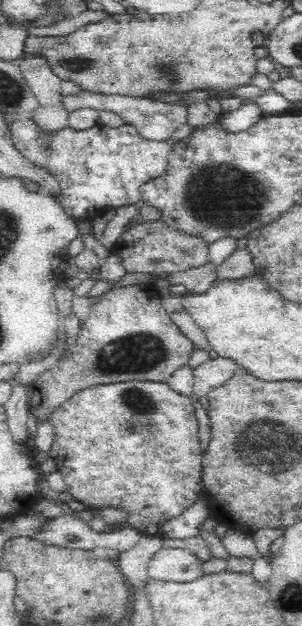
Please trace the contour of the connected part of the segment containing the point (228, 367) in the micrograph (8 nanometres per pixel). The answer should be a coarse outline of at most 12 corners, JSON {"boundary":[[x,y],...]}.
{"boundary":[[213,358],[193,370],[193,395],[225,384],[238,368],[231,358]]}

